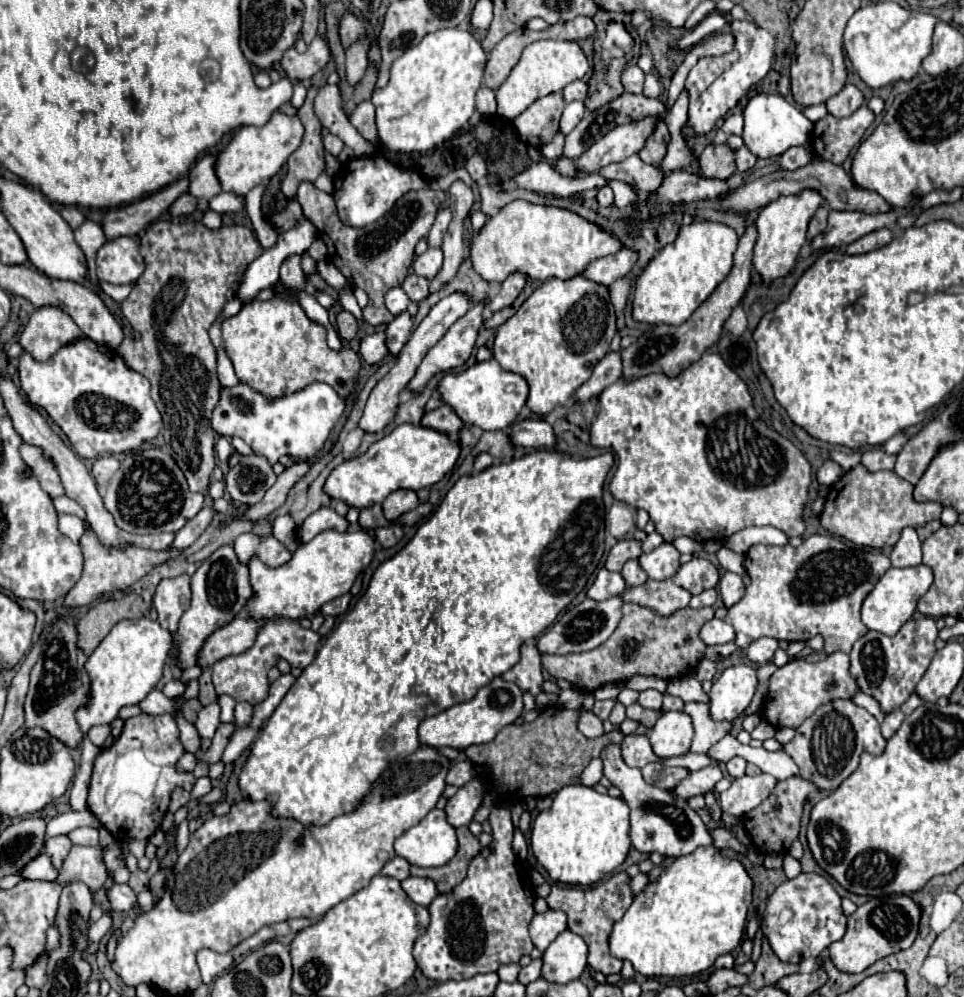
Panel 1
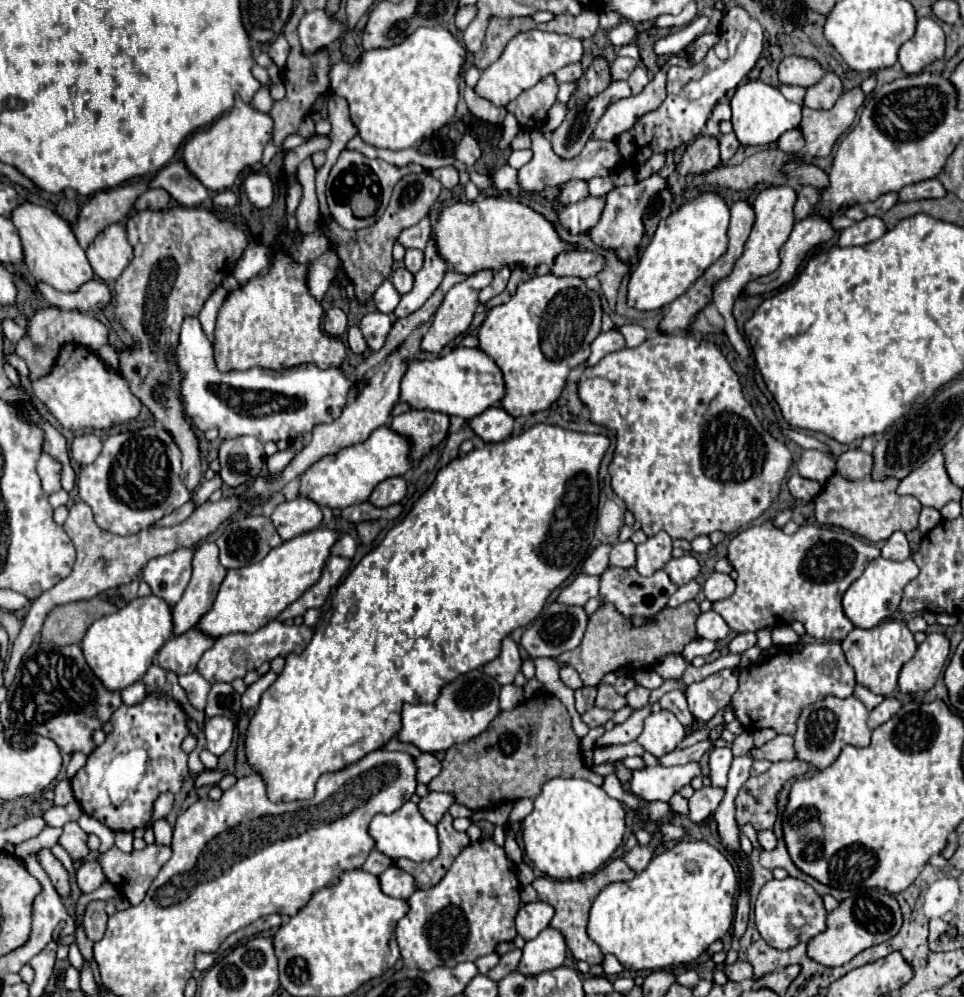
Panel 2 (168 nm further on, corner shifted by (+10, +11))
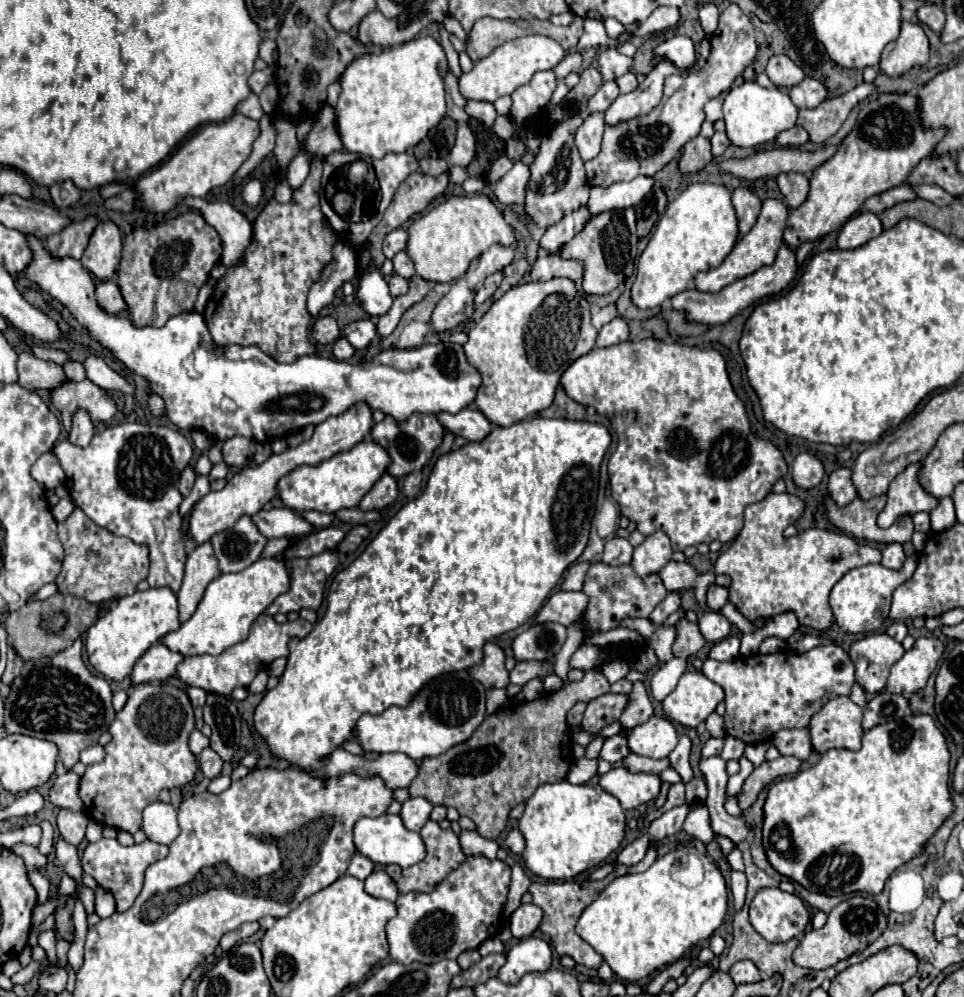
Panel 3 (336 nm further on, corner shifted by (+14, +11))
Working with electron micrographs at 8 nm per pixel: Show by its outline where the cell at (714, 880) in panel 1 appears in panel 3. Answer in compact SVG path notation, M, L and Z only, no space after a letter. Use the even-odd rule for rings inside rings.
M682 846L658 858L642 874L626 874L610 882L602 894L582 912L576 932L610 964L614 974L622 980L642 980L664 966L686 956L692 946L708 940L722 924L728 910L728 890L720 868L694 846Z

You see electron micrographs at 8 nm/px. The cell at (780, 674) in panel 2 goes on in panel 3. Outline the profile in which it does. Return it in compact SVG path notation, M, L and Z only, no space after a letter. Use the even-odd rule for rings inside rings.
M836 644L816 646L804 654L752 654L728 662L708 658L702 666L702 674L720 684L726 692L726 734L746 744L766 742L784 728L806 728L812 714L828 700L848 696L854 686L854 664Z

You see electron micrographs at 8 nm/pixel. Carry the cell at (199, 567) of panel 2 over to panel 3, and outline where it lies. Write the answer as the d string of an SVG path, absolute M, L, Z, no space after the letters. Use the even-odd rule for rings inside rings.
M210 542L200 544L196 550L188 554L186 560L186 574L182 588L178 592L178 610L180 610L180 624L184 624L194 610L198 608L206 586L220 576L216 556L212 552Z

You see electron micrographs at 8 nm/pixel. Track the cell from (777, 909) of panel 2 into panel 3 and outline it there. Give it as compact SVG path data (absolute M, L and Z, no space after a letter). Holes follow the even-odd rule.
M762 888L750 904L750 924L772 944L782 944L804 934L810 912L802 898L780 888Z

